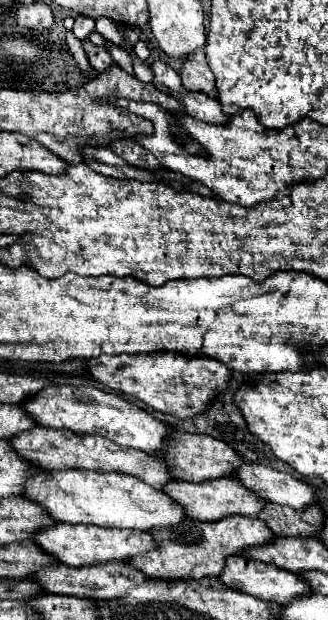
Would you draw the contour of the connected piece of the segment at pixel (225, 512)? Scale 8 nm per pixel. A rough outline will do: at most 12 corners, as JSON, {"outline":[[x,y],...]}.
{"outline":[[233,478],[171,480],[165,492],[199,522],[257,516],[265,500]]}

